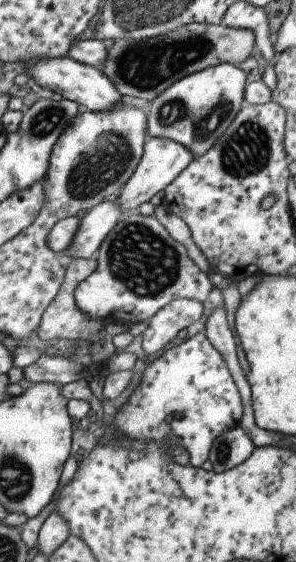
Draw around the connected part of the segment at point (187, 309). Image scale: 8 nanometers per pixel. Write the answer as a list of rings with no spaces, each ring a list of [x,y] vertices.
[[[176,299],[158,309],[142,333],[143,355],[154,355],[160,351],[177,332],[202,317],[202,310],[202,303],[192,299]]]

